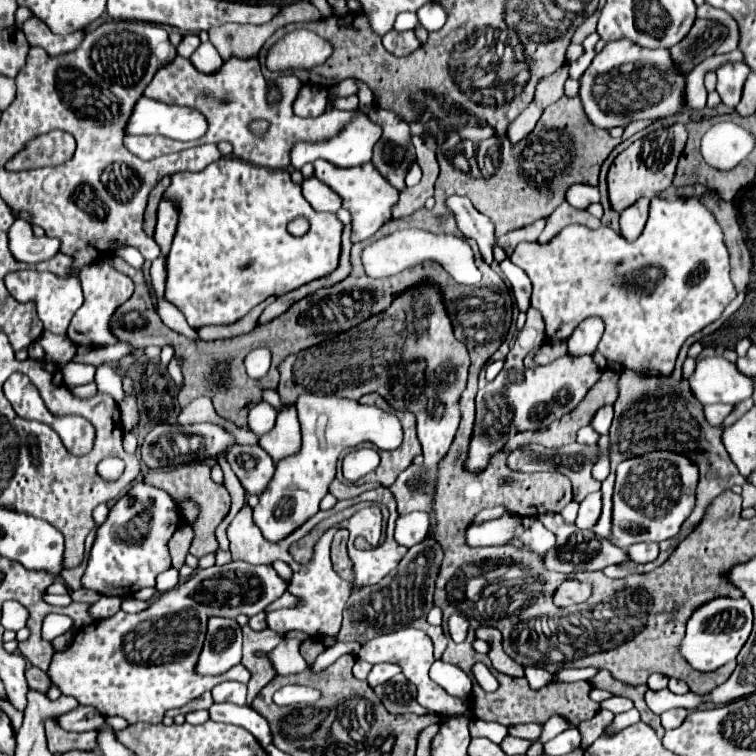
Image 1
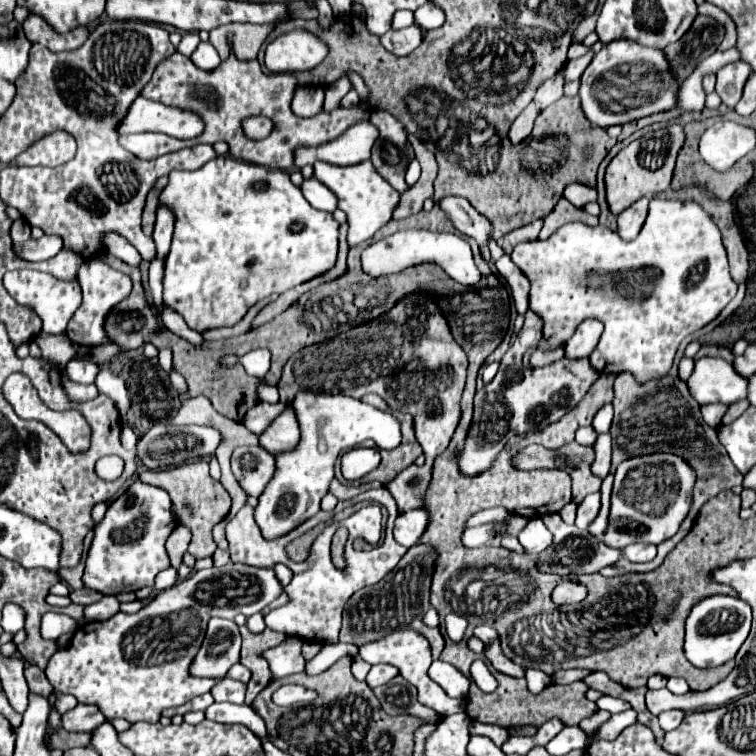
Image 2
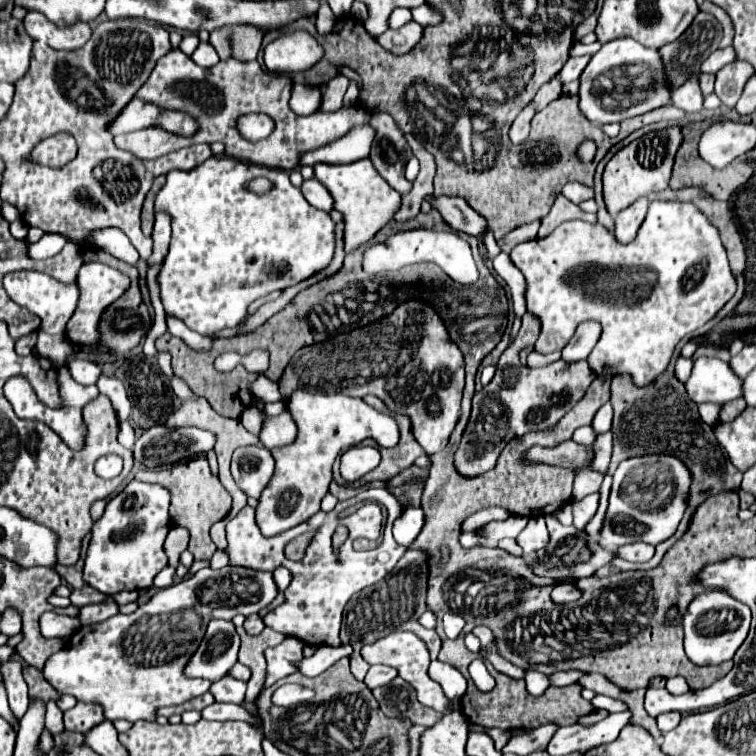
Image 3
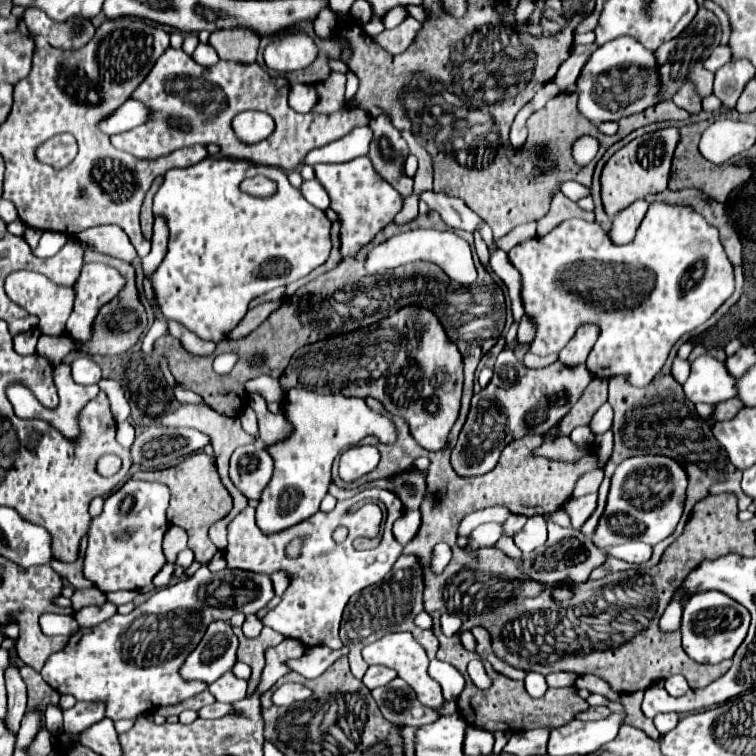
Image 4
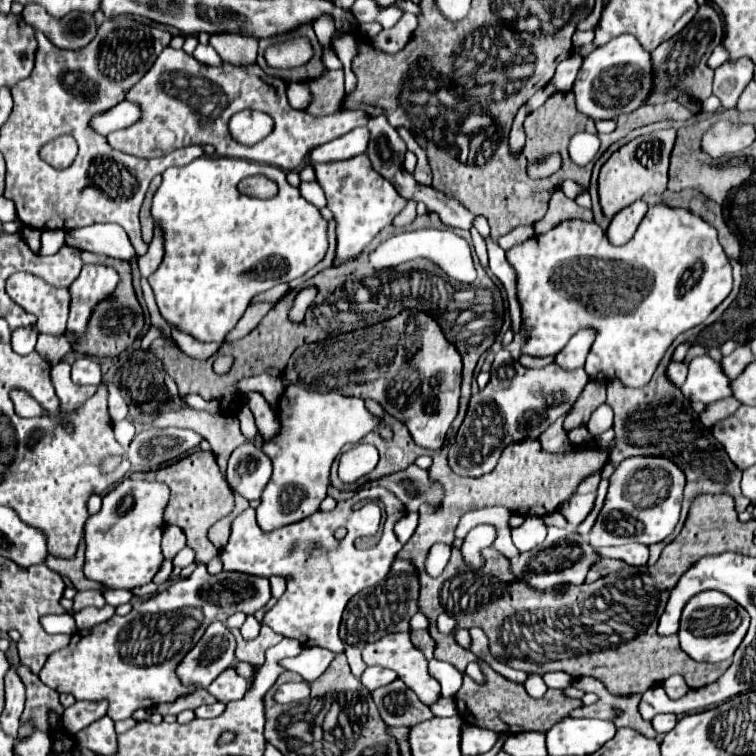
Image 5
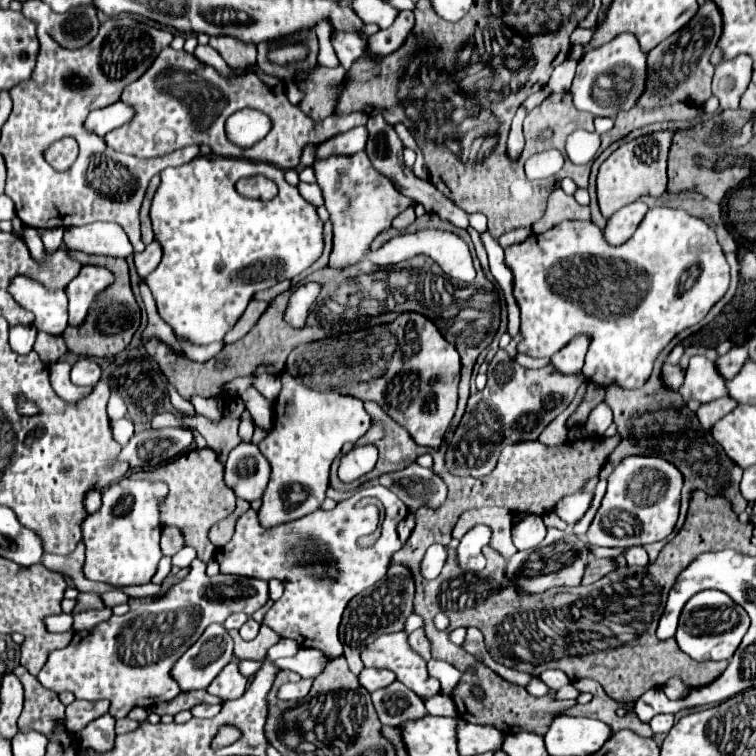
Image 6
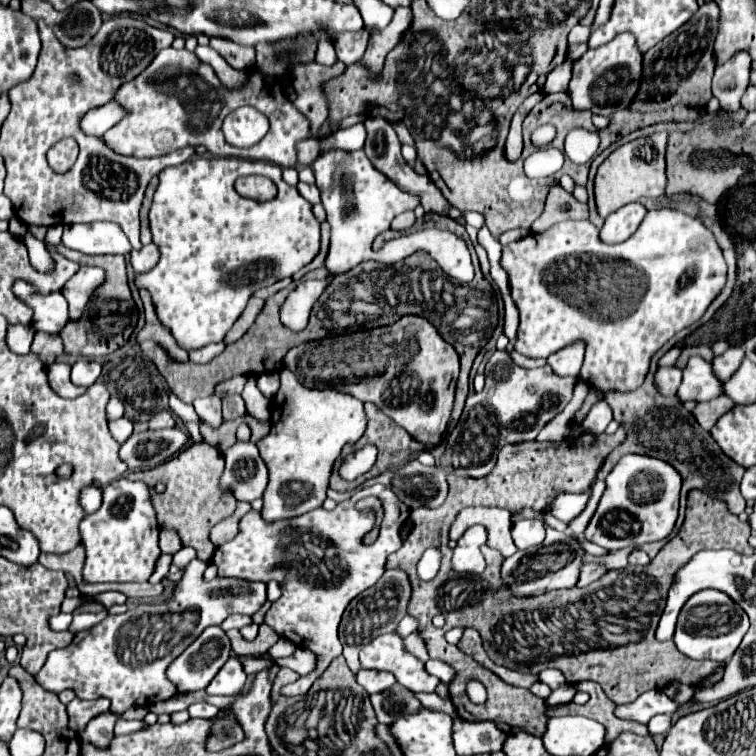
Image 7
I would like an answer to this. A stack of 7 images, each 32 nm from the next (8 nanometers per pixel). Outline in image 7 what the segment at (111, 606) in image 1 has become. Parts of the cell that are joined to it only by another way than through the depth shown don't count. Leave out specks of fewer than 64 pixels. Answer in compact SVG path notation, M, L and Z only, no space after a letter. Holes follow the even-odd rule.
M106 610L100 612L100 614L74 614L74 620L72 620L72 624L70 624L68 630L70 630L72 634L78 634L78 632L88 630L88 628L92 628L94 624L102 622L104 618L106 618Z

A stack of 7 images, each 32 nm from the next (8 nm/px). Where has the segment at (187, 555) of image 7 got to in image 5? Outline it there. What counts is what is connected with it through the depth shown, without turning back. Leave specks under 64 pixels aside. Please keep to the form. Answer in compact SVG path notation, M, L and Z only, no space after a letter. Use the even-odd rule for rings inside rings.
M184 548L184 550L180 550L176 556L174 556L174 566L178 566L178 568L186 568L186 566L190 566L192 562L194 562L194 550L192 548Z

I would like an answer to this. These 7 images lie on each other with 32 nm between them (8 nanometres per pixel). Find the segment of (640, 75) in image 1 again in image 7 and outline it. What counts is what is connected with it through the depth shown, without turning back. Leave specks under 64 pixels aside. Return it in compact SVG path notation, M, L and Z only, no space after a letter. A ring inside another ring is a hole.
M620 34L612 42L588 50L578 60L572 62L572 80L568 86L568 94L572 98L572 106L576 110L590 110L592 114L612 116L616 110L628 108L634 98L642 72L642 54L634 44L634 36Z

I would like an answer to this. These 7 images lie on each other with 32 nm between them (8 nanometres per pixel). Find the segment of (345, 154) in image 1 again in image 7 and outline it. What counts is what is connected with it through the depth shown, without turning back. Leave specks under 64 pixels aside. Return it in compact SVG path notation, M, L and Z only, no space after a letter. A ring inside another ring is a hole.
M354 124L354 126L348 126L348 128L334 132L330 138L322 140L322 152L326 152L326 148L342 148L346 152L360 150L364 146L364 140L366 140L364 126Z

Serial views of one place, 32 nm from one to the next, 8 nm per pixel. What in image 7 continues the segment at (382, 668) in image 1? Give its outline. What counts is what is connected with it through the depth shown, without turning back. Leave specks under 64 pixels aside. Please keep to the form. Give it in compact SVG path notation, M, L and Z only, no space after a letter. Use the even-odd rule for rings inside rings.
M360 670L356 674L356 682L368 692L368 694L376 694L376 692L386 692L390 690L396 680L390 672L378 672L378 670Z

